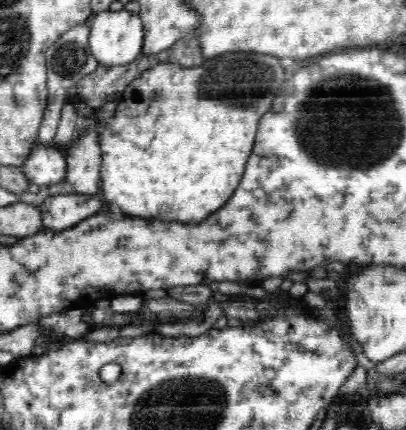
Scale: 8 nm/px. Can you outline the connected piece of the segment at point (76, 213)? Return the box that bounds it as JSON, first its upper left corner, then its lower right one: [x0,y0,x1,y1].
[38,194,103,231]

